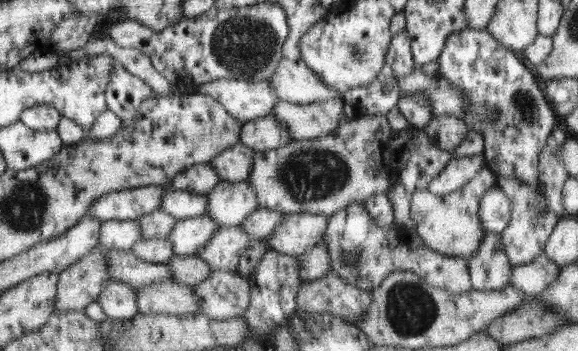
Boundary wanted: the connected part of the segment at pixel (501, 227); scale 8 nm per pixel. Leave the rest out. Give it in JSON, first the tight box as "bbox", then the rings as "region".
{"bbox":[479,186,514,235],"region":[[[493,186],[483,196],[479,208],[479,220],[487,232],[500,235],[511,223],[514,202],[502,189]]]}

